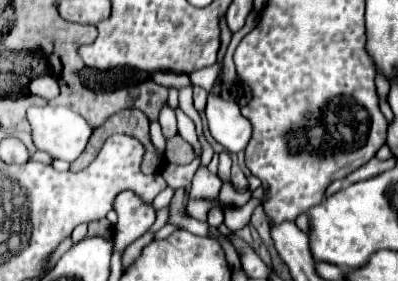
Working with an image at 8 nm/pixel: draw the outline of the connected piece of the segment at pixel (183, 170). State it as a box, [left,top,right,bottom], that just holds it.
[161,157,200,202]

